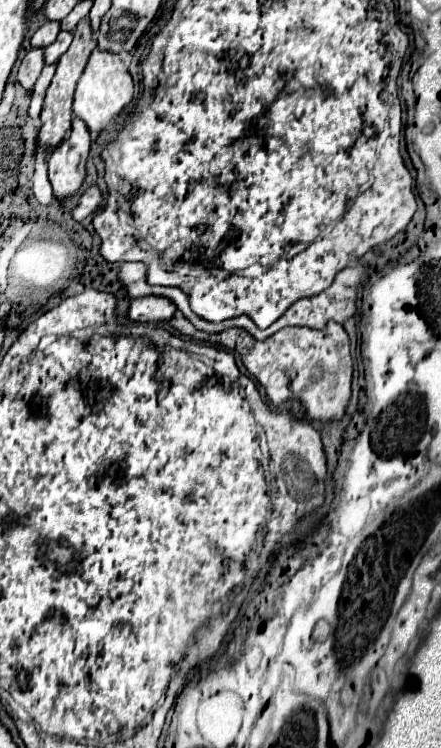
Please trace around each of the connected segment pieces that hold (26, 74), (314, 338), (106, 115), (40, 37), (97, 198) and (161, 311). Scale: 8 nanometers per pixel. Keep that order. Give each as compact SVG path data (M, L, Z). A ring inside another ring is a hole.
M32 49L26 53L26 57L22 59L20 67L18 67L18 83L24 87L24 89L32 89L36 79L38 79L38 73L42 71L44 67L44 57L42 57L42 49Z
M176 311L176 315L170 319L170 325L174 329L178 329L182 335L188 335L196 341L204 341L204 343L212 343L212 345L222 345L224 349L228 351L236 351L242 359L242 363L246 365L246 369L250 371L252 377L256 377L260 381L260 385L266 389L270 401L274 405L280 405L282 401L286 399L298 399L304 407L306 407L306 413L312 417L312 419L342 419L344 417L344 409L348 405L348 399L350 399L350 381L352 381L352 355L350 355L350 341L348 341L348 335L346 331L342 329L340 323L336 321L328 321L324 329L310 329L310 327L286 327L286 329L280 329L276 335L268 337L266 341L254 341L244 329L230 329L230 331L224 331L224 333L218 333L218 335L208 335L208 333L202 333L198 329L194 329L190 325L190 321L186 321L182 317L180 311ZM288 371L296 371L296 377L294 381L290 381L286 385L286 373Z
M94 49L82 77L78 79L76 91L74 91L74 105L72 111L78 119L86 121L92 135L96 135L102 127L106 127L130 101L134 95L132 77L128 73L128 67L122 63L122 59L110 51Z
M46 21L34 35L32 35L32 39L30 39L30 45L32 47L46 47L46 45L50 45L54 39L56 39L56 35L58 35L58 21Z
M90 185L90 187L82 193L78 205L74 207L72 219L74 219L74 221L84 221L86 217L92 217L94 213L100 211L100 203L102 203L102 193L100 193L100 189L98 189L96 185Z
M148 295L142 299L132 299L128 307L128 319L134 323L168 323L176 307L170 305L164 297Z

